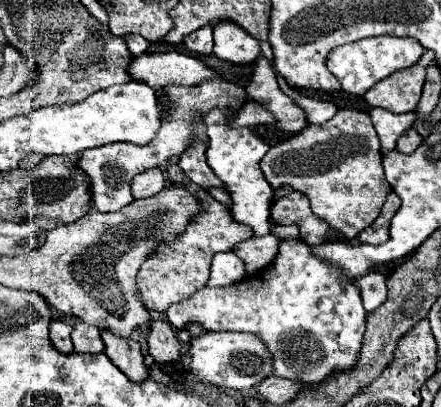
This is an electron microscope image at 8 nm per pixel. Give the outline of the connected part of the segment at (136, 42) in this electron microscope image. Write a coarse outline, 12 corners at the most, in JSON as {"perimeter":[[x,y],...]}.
{"perimeter":[[127,34],[127,48],[133,56],[141,56],[149,42],[139,34]]}

